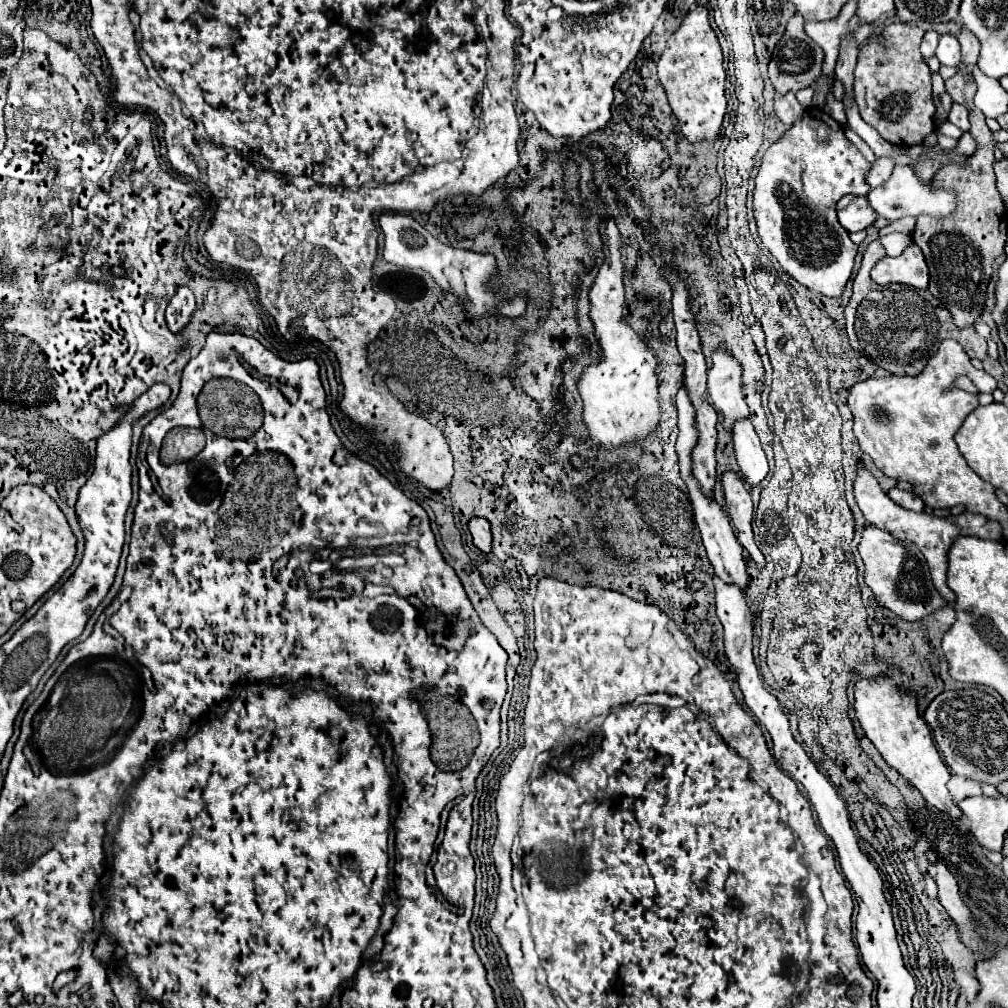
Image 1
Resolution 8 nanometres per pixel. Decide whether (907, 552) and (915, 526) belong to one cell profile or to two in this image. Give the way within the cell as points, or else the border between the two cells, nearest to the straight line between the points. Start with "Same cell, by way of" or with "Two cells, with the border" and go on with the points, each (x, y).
Two cells, with the border (868, 525), (891, 533), (895, 539), (914, 543), (924, 555), (935, 589), (937, 589), (939, 595), (949, 605)

